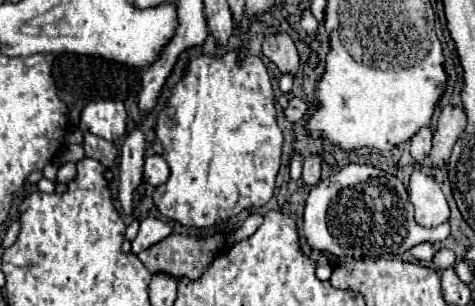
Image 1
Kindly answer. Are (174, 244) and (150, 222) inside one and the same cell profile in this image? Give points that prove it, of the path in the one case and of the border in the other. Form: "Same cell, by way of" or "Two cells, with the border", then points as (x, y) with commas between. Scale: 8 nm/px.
Two cells, with the border (138, 254), (151, 247), (151, 245), (166, 239), (173, 233)

